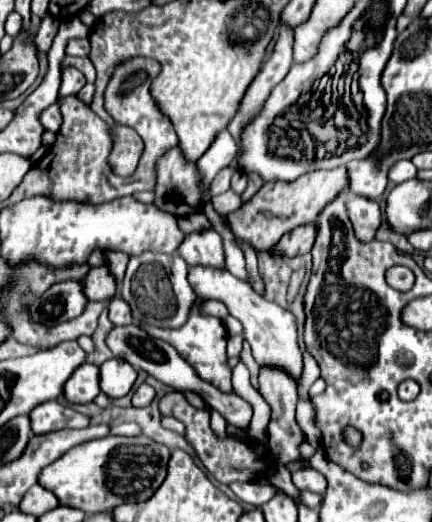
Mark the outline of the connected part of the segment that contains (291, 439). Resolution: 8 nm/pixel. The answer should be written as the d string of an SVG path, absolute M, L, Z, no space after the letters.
M260 370L258 382L260 382L262 398L272 408L272 416L270 416L270 424L268 424L268 444L272 448L272 454L274 454L276 462L280 462L280 464L298 462L302 458L300 456L300 444L304 442L304 434L302 434L302 430L294 418L296 400L298 400L296 382L290 382L290 378L286 378L286 374L282 374L280 370Z

